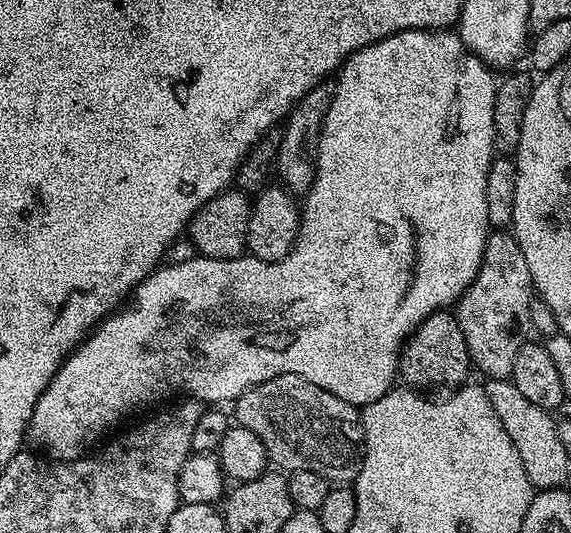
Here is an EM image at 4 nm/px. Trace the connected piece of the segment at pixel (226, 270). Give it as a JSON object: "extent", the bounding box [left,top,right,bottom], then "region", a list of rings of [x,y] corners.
{"extent":[26,30,496,460],"region":[[[402,30],[398,34],[388,36],[379,42],[368,44],[364,48],[360,48],[355,54],[351,54],[345,62],[342,63],[336,74],[334,82],[334,95],[332,96],[332,108],[328,108],[328,116],[324,116],[322,121],[322,131],[320,132],[320,140],[318,141],[318,171],[314,177],[314,183],[310,189],[310,193],[305,195],[304,209],[300,214],[300,225],[298,228],[298,238],[294,241],[294,247],[288,252],[288,256],[281,258],[279,262],[262,262],[253,256],[243,256],[240,258],[204,258],[201,256],[193,256],[187,262],[174,262],[171,266],[162,264],[155,269],[154,273],[149,274],[139,286],[135,289],[132,300],[127,301],[117,312],[102,319],[101,323],[94,327],[90,332],[90,336],[85,338],[82,345],[78,349],[73,350],[70,356],[62,362],[62,367],[54,374],[54,379],[48,384],[48,388],[44,388],[44,392],[40,396],[40,400],[34,405],[32,412],[32,420],[30,427],[26,430],[26,438],[37,448],[43,455],[49,456],[54,460],[73,460],[79,456],[85,455],[86,442],[94,442],[101,436],[105,430],[110,430],[117,424],[121,418],[129,416],[133,410],[138,410],[141,406],[146,406],[149,402],[158,402],[165,394],[178,394],[183,390],[185,397],[190,400],[197,400],[203,404],[227,404],[233,403],[239,398],[245,390],[251,390],[254,386],[264,384],[268,380],[272,380],[276,376],[284,376],[285,374],[295,374],[304,380],[308,380],[312,384],[316,384],[320,388],[324,388],[328,392],[332,392],[332,396],[340,396],[340,400],[344,400],[348,404],[364,408],[368,404],[372,404],[376,400],[380,400],[380,396],[384,396],[395,385],[394,377],[397,379],[400,374],[398,364],[398,356],[402,353],[402,347],[406,345],[407,338],[413,334],[414,329],[428,316],[432,316],[432,312],[437,310],[445,310],[453,307],[458,299],[462,297],[462,293],[472,284],[472,280],[478,275],[478,269],[482,263],[482,253],[486,247],[488,231],[491,229],[488,220],[488,200],[484,200],[484,188],[488,184],[488,168],[490,161],[496,157],[494,149],[494,121],[492,120],[492,108],[494,107],[494,91],[496,89],[496,78],[493,78],[491,67],[481,62],[471,50],[466,49],[462,39],[457,33],[445,30]]]}

